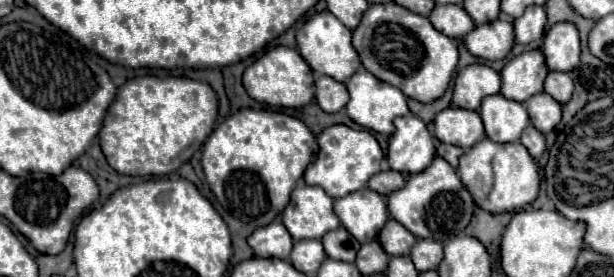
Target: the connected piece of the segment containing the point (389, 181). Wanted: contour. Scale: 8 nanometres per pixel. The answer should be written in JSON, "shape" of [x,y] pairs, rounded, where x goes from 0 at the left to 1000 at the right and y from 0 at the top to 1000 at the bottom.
{"shape":[[[640,610],[621,617],[611,639],[601,646],[601,682],[614,690],[617,704],[634,704],[643,682],[653,682],[660,668],[660,646],[653,625],[643,625]]]}

